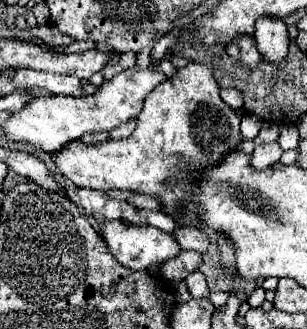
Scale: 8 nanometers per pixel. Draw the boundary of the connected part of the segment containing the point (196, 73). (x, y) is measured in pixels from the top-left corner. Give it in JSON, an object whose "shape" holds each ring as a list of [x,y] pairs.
{"shape":[[[189,62],[173,78],[161,82],[145,100],[137,118],[137,128],[125,140],[109,140],[99,146],[73,142],[53,154],[59,174],[69,178],[77,188],[91,190],[129,190],[151,194],[161,202],[161,210],[175,220],[179,228],[201,228],[201,210],[195,202],[193,184],[209,168],[223,162],[241,144],[241,118],[219,98],[219,86],[213,70],[199,62]]]}

